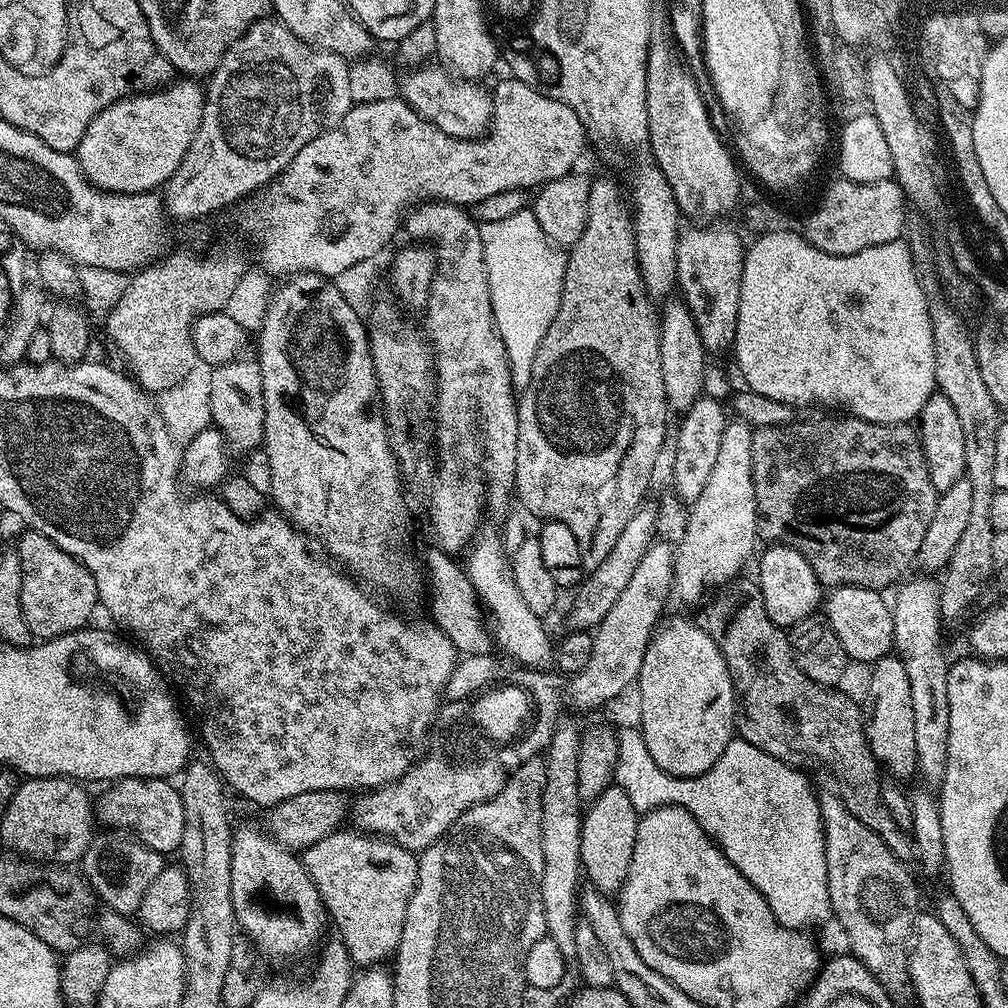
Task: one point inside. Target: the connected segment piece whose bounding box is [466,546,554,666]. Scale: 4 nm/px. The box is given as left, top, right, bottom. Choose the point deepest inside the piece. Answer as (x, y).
(518, 630)

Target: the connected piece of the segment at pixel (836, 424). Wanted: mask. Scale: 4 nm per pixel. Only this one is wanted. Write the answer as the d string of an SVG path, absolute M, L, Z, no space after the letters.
M847 414L837 416L840 416L837 420L803 420L800 418L791 424L766 426L753 431L752 481L754 482L754 498L758 517L758 536L761 541L768 540L764 542L784 544L787 548L798 550L798 554L802 554L802 558L810 562L810 570L814 570L822 586L827 586L829 589L858 586L859 588L884 590L887 584L895 585L901 579L899 576L919 557L922 538L926 538L926 530L930 530L930 518L934 518L934 506L938 493L930 482L923 446L920 444L920 433L911 423L875 424Z

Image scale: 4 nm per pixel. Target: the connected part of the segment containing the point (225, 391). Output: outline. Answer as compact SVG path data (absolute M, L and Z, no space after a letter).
M237 358L231 364L213 367L210 378L209 406L211 423L219 430L229 445L242 451L259 449L264 442L264 399L262 398L262 374L255 359Z

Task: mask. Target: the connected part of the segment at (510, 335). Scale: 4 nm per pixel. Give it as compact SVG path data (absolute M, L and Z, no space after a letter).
M532 210L480 224L480 237L496 329L506 346L512 383L523 386L532 376L538 346L558 314L568 257L563 247L549 240Z

